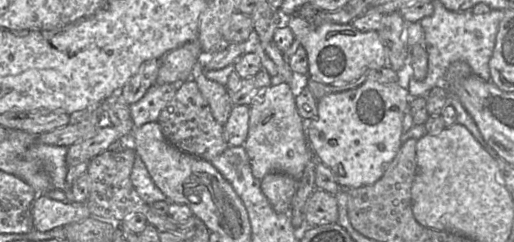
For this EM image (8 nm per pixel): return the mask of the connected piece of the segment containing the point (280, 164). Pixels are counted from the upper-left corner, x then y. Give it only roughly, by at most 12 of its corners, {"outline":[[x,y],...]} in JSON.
{"outline":[[290,84],[249,105],[254,178],[298,181],[313,151]]}

